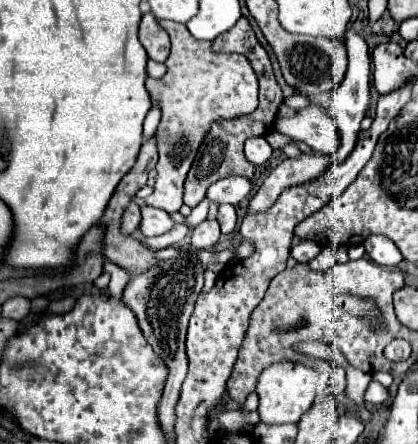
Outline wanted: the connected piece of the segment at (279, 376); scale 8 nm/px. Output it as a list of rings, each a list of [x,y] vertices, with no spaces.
[[[278,363],[266,367],[256,385],[258,393],[258,413],[262,423],[268,425],[280,425],[280,423],[298,423],[298,419],[308,411],[308,407],[314,401],[316,391],[316,371],[312,367],[306,367],[302,363]]]

